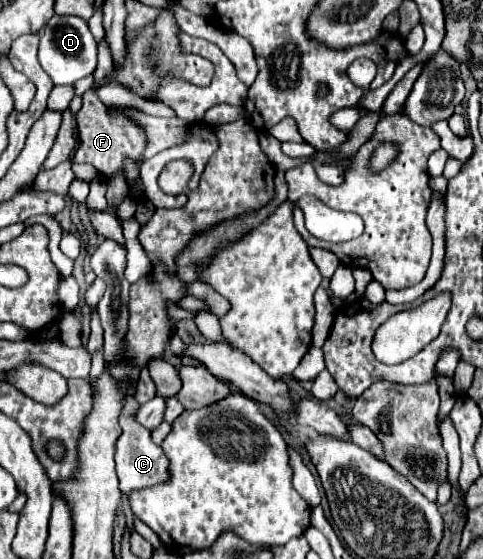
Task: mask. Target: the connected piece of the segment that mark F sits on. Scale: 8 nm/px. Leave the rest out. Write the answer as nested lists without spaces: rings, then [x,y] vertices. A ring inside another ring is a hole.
[[[93,83],[93,87],[89,91],[85,91],[83,95],[83,107],[77,111],[77,125],[79,125],[79,149],[73,157],[73,163],[91,163],[99,175],[105,175],[105,179],[115,177],[117,173],[123,173],[125,181],[129,181],[127,171],[123,167],[125,159],[131,159],[133,163],[141,165],[143,163],[143,153],[147,147],[147,135],[143,133],[143,129],[131,121],[125,115],[125,107],[119,107],[115,115],[111,115],[107,111],[107,107],[101,103],[101,99],[97,97],[97,89],[103,83]]]

